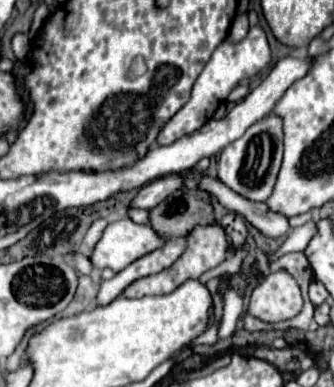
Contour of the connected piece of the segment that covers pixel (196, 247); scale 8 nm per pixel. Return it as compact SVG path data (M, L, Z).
M212 223L212 225L198 225L190 231L190 241L188 241L188 249L182 253L182 257L168 269L142 277L134 283L130 283L122 297L130 297L130 299L140 299L146 295L166 295L172 293L174 289L178 289L184 281L188 279L198 279L202 273L206 273L208 269L214 269L216 265L220 265L226 259L226 251L228 251L228 241L226 241L226 233L222 229L222 225Z

